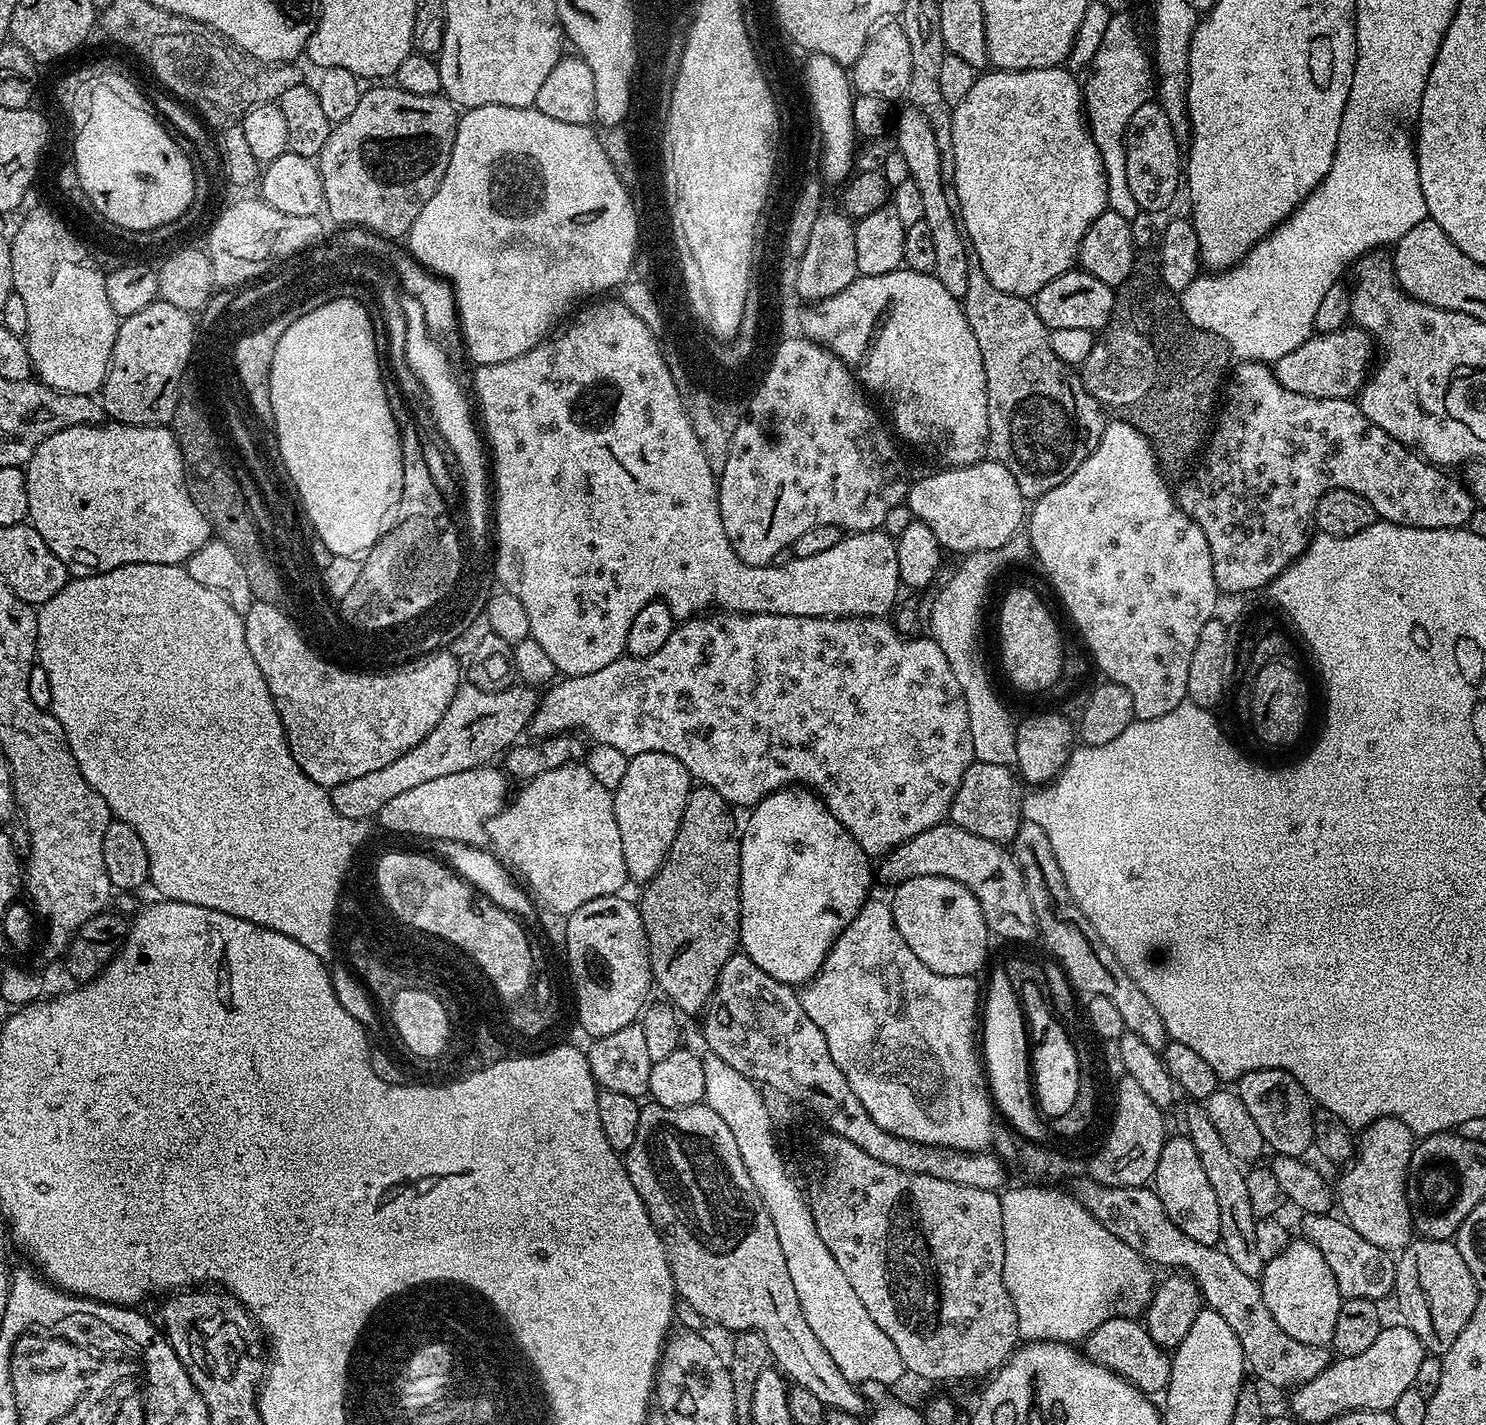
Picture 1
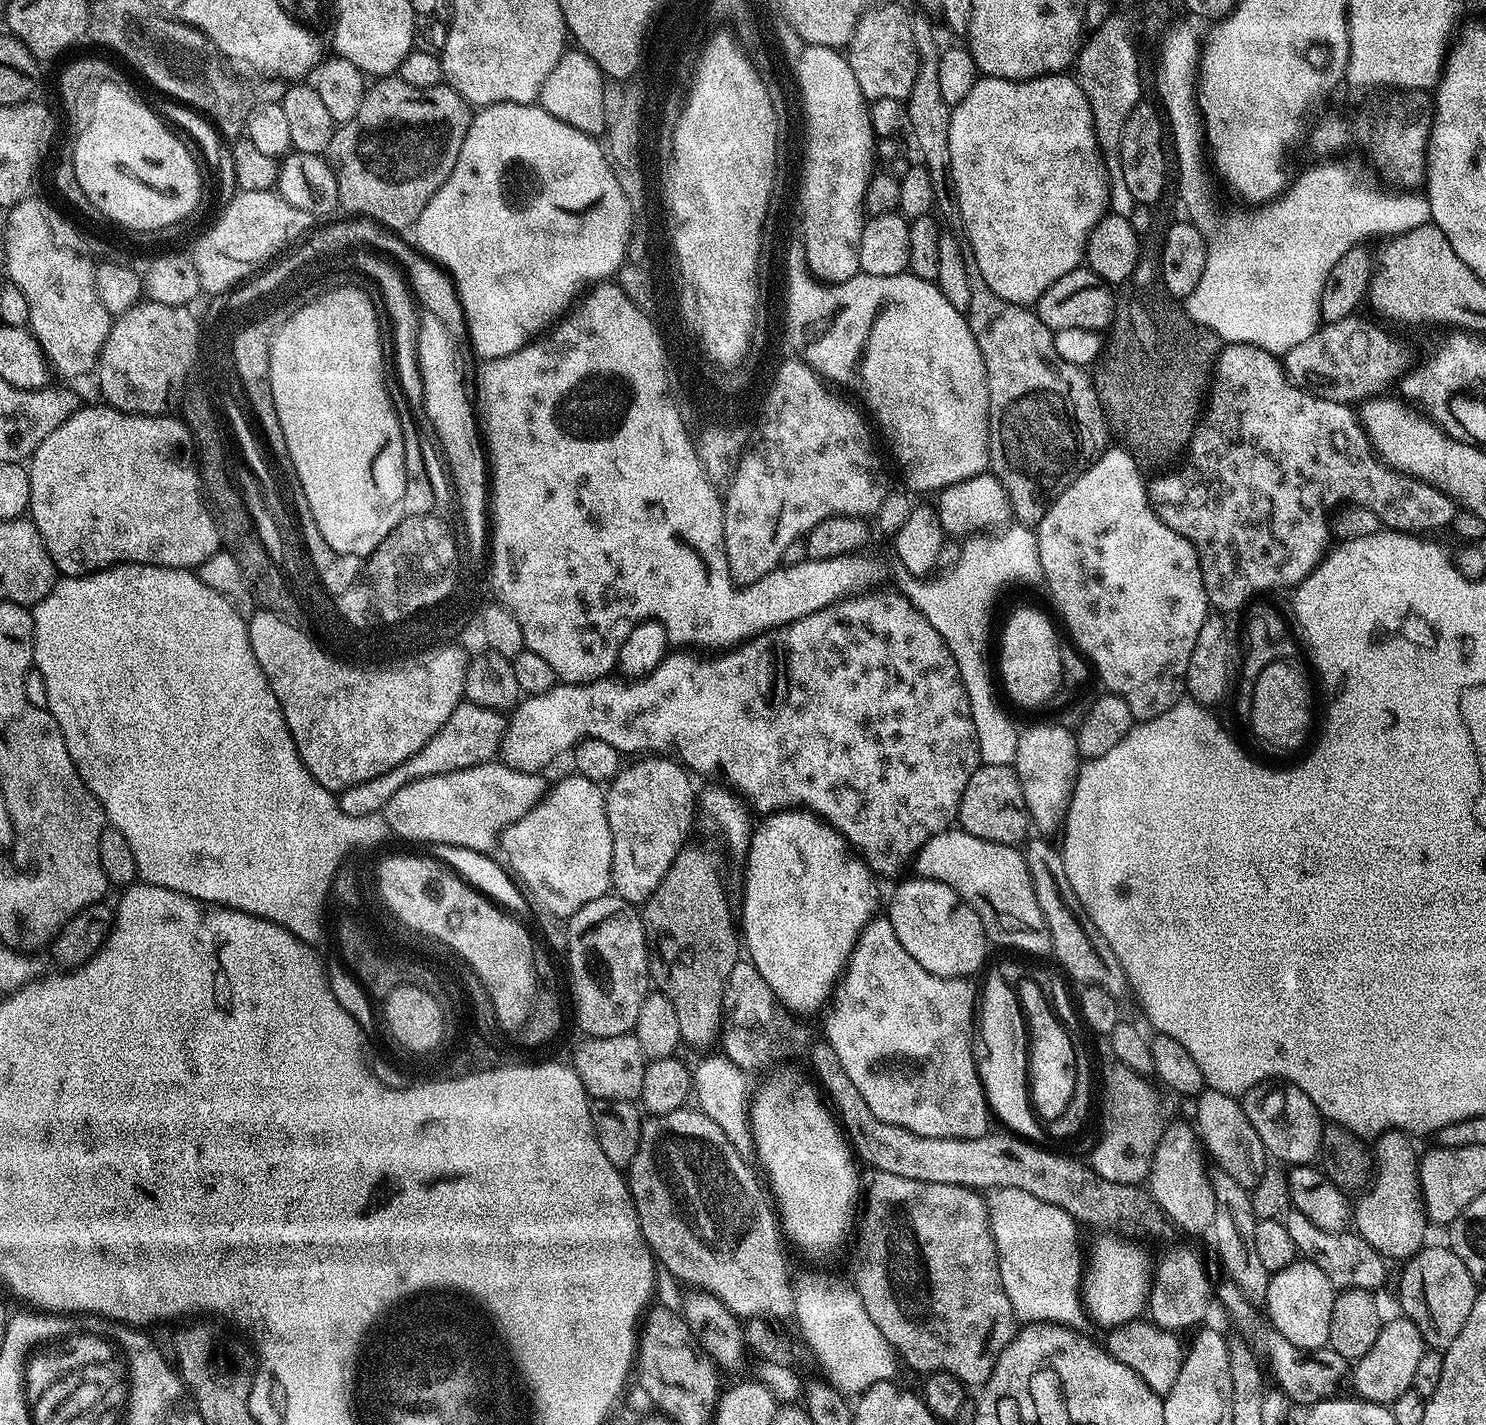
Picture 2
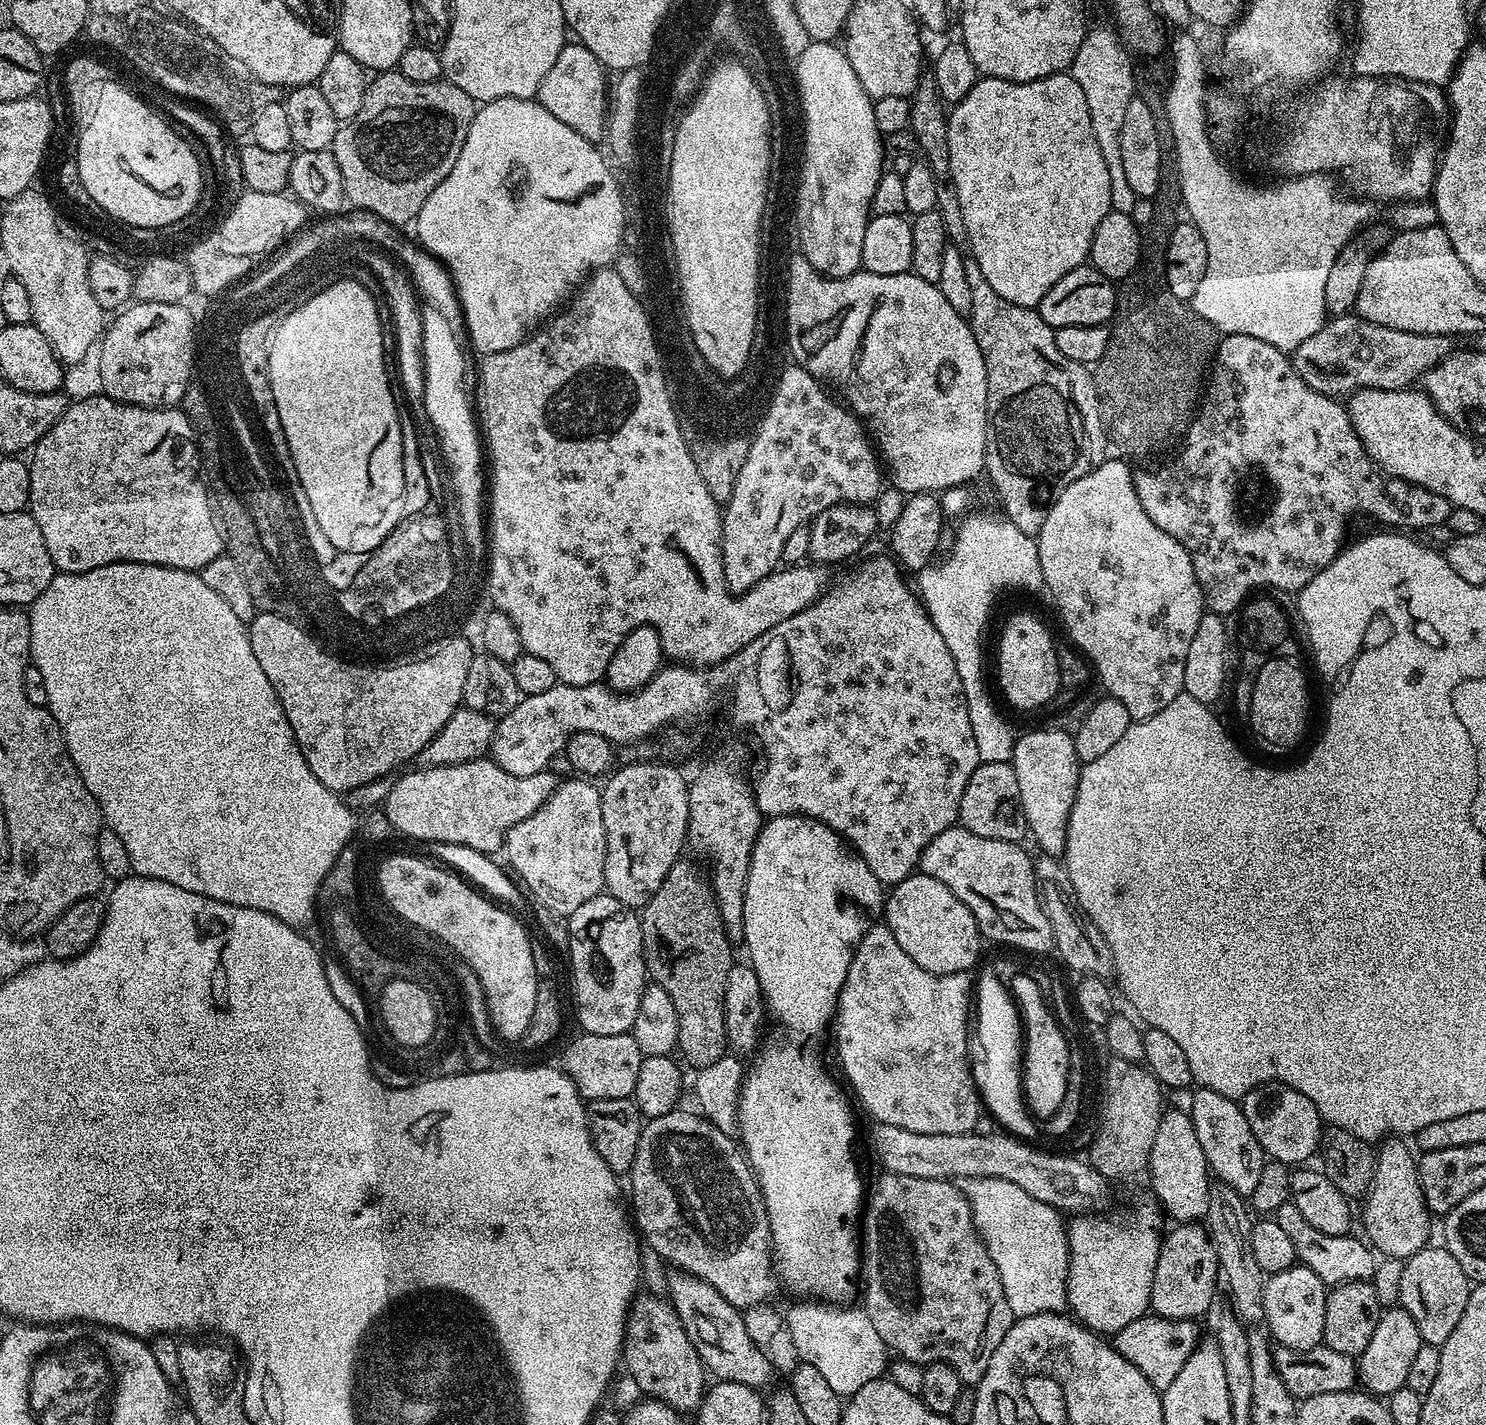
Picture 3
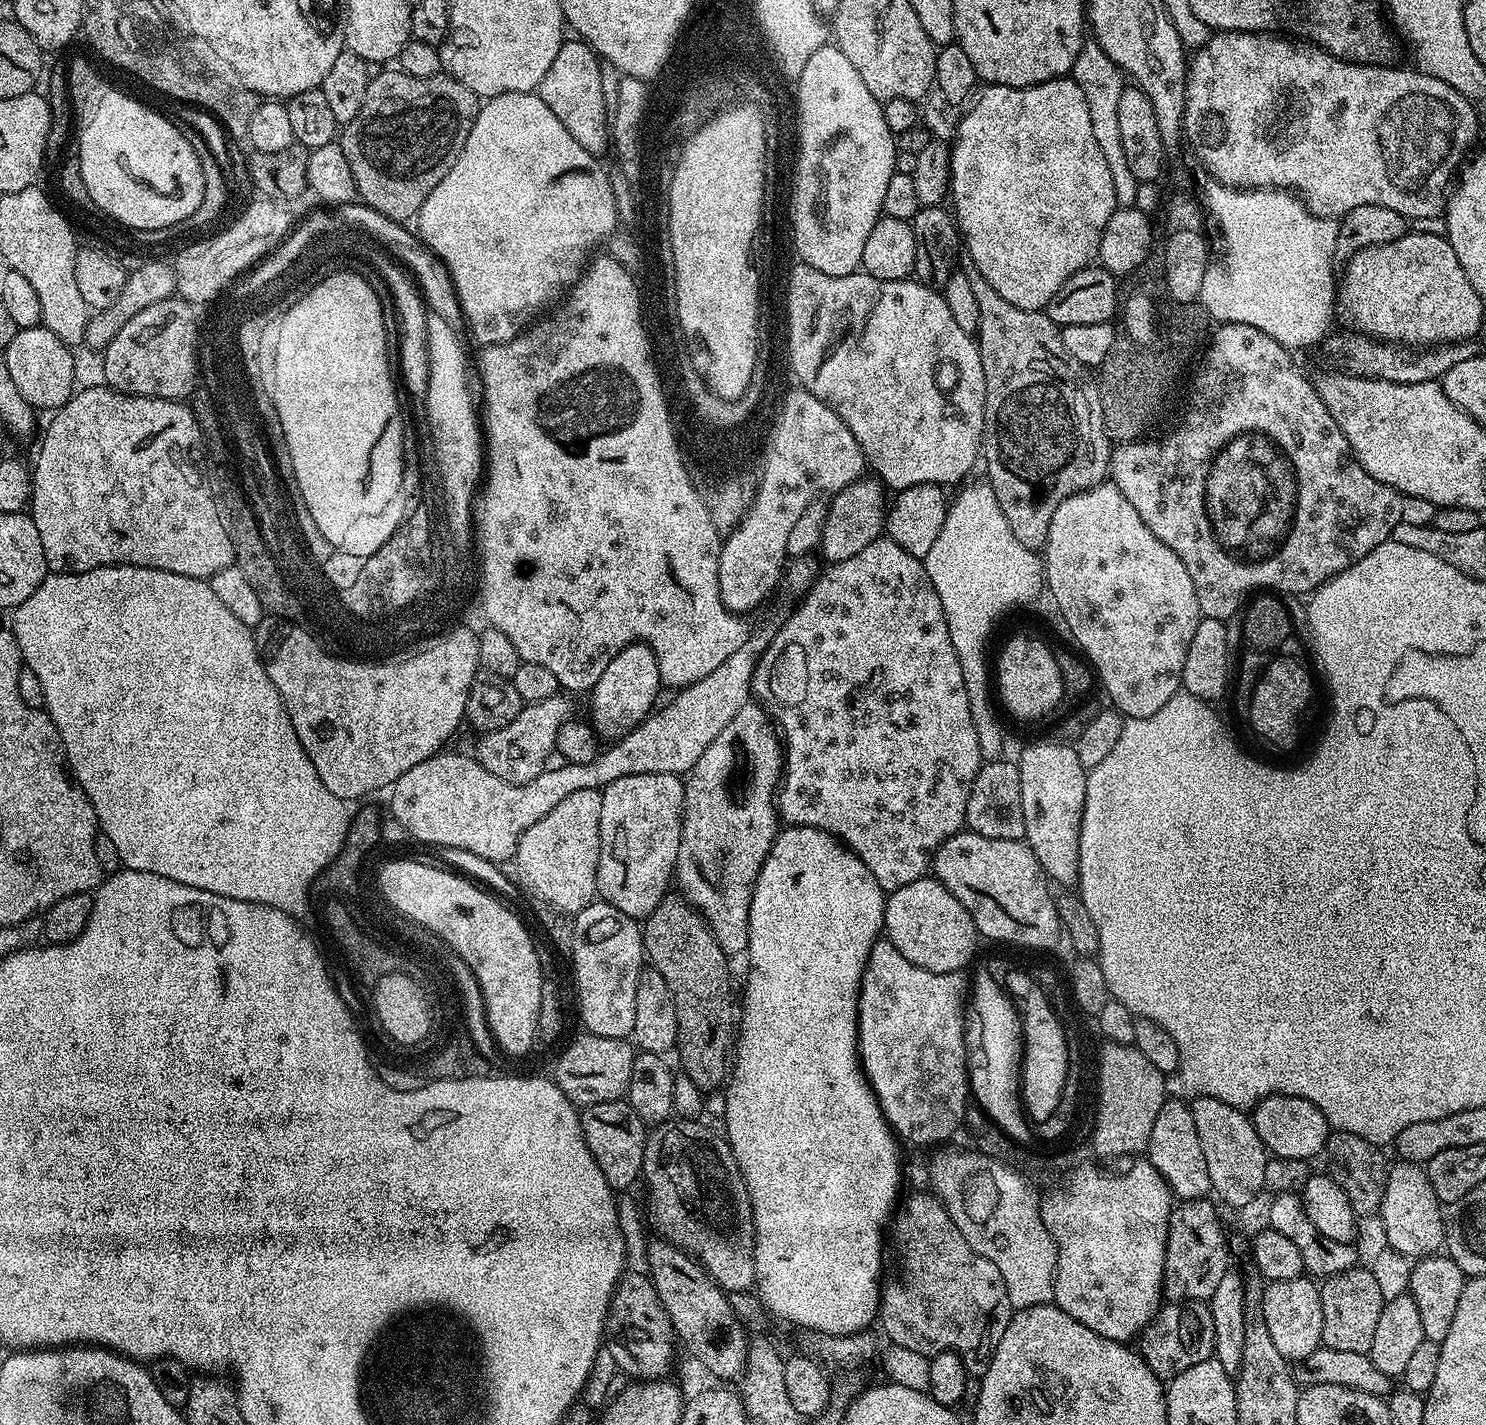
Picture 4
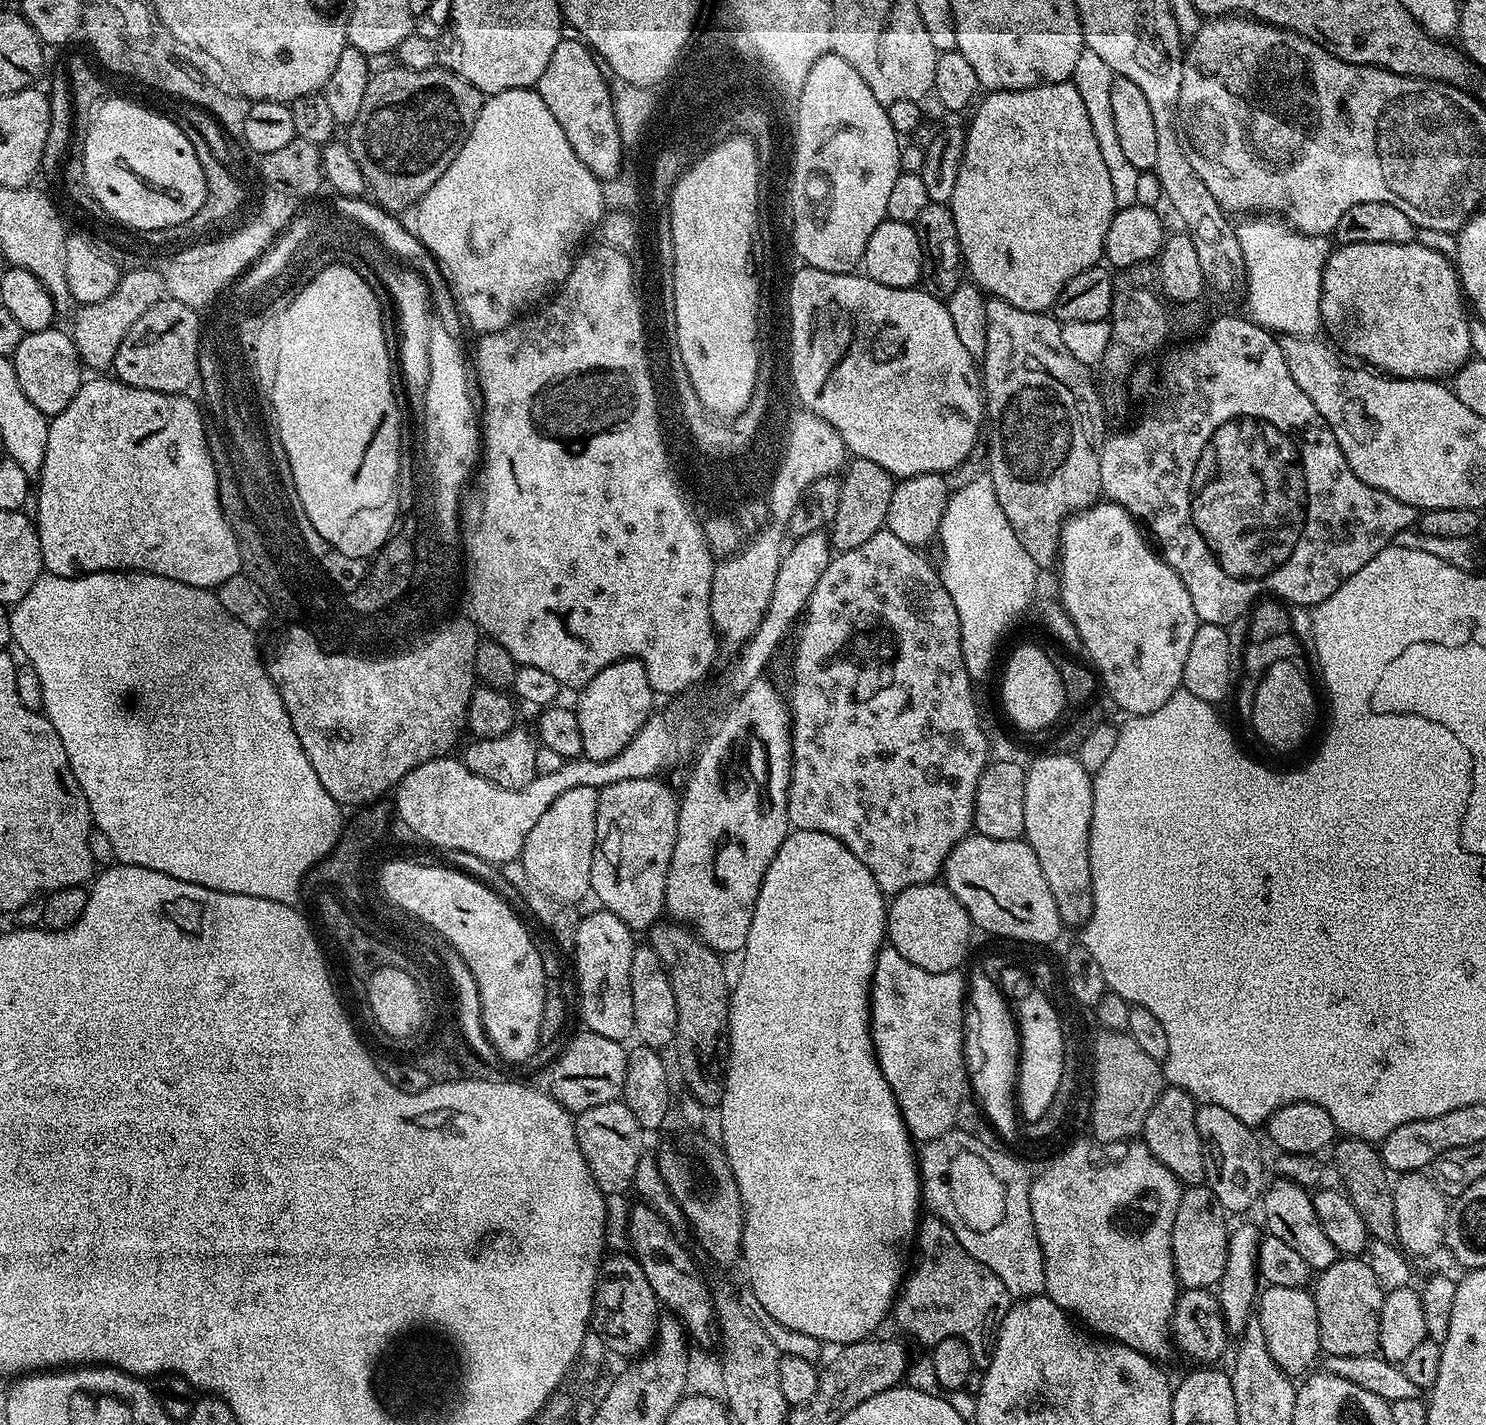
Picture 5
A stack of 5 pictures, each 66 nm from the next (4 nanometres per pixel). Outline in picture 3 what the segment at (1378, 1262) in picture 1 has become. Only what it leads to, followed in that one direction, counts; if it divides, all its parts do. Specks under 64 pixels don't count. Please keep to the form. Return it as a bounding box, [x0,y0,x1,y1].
[1274,1202,1378,1286]

